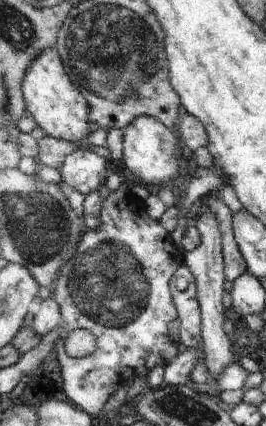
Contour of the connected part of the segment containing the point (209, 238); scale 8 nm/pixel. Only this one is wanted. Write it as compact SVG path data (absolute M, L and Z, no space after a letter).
M207 210L201 217L193 221L198 233L200 234L200 245L193 251L187 252L183 255L185 265L191 269L195 275L196 285L199 291L199 300L202 308L202 335L203 335L203 363L206 366L207 372L210 374L209 378L216 379L219 373L230 365L232 362L231 353L233 352L233 345L227 340L227 335L223 332L223 315L222 305L223 283L224 283L224 267L223 267L223 249L221 248L220 229L218 221L212 212Z

